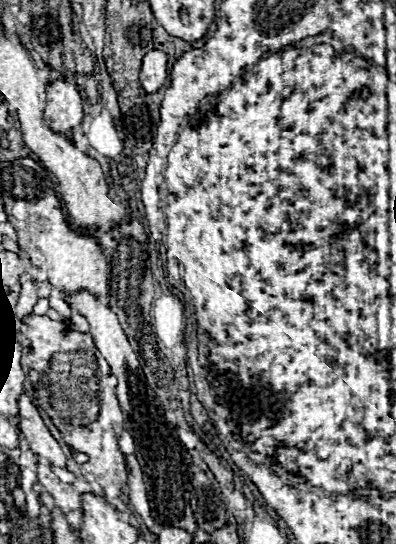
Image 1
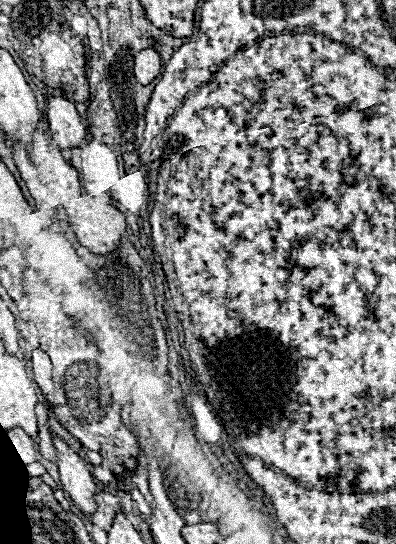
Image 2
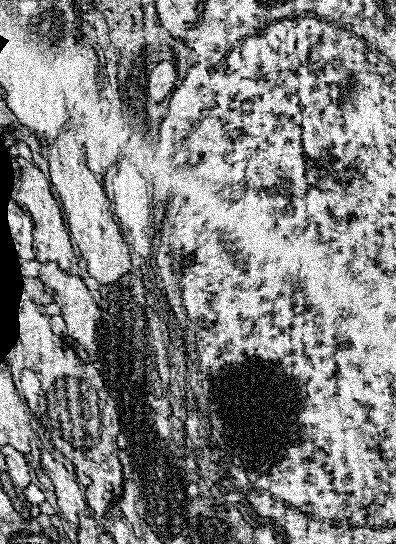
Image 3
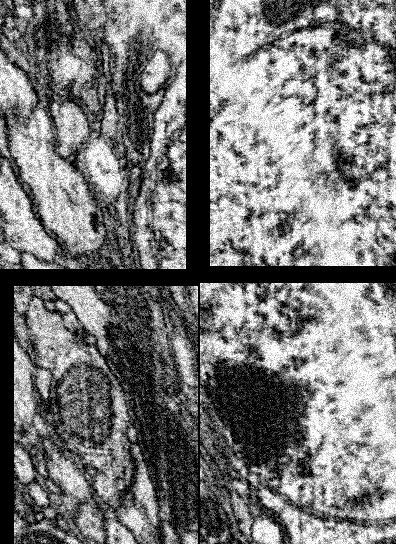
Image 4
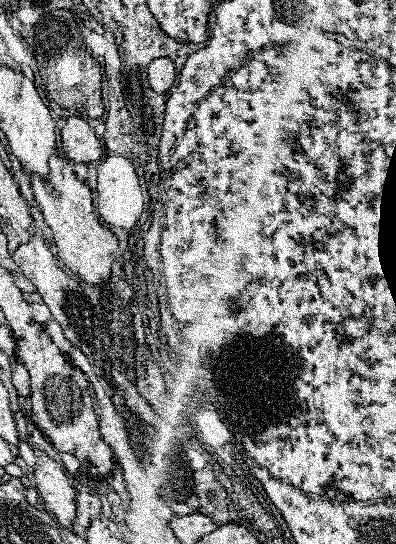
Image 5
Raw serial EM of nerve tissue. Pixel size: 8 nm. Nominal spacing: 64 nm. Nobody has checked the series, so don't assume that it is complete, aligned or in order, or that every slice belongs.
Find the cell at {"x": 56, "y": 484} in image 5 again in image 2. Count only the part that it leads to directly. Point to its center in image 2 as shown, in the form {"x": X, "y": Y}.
{"x": 77, "y": 479}

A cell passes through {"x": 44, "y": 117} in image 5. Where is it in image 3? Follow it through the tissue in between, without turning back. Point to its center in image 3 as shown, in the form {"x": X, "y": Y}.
{"x": 30, "y": 92}

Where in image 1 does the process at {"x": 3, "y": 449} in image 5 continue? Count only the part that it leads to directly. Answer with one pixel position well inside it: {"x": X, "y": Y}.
{"x": 7, "y": 436}

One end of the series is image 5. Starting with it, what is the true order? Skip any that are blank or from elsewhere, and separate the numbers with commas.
5, 2, 3, 4, 1

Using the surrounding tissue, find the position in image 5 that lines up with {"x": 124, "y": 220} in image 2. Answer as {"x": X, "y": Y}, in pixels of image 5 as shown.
{"x": 116, "y": 241}

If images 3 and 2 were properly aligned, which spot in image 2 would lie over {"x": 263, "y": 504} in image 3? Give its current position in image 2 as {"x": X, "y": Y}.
{"x": 255, "y": 467}

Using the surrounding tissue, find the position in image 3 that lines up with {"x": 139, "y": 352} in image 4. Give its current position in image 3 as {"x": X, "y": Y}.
{"x": 131, "y": 358}

